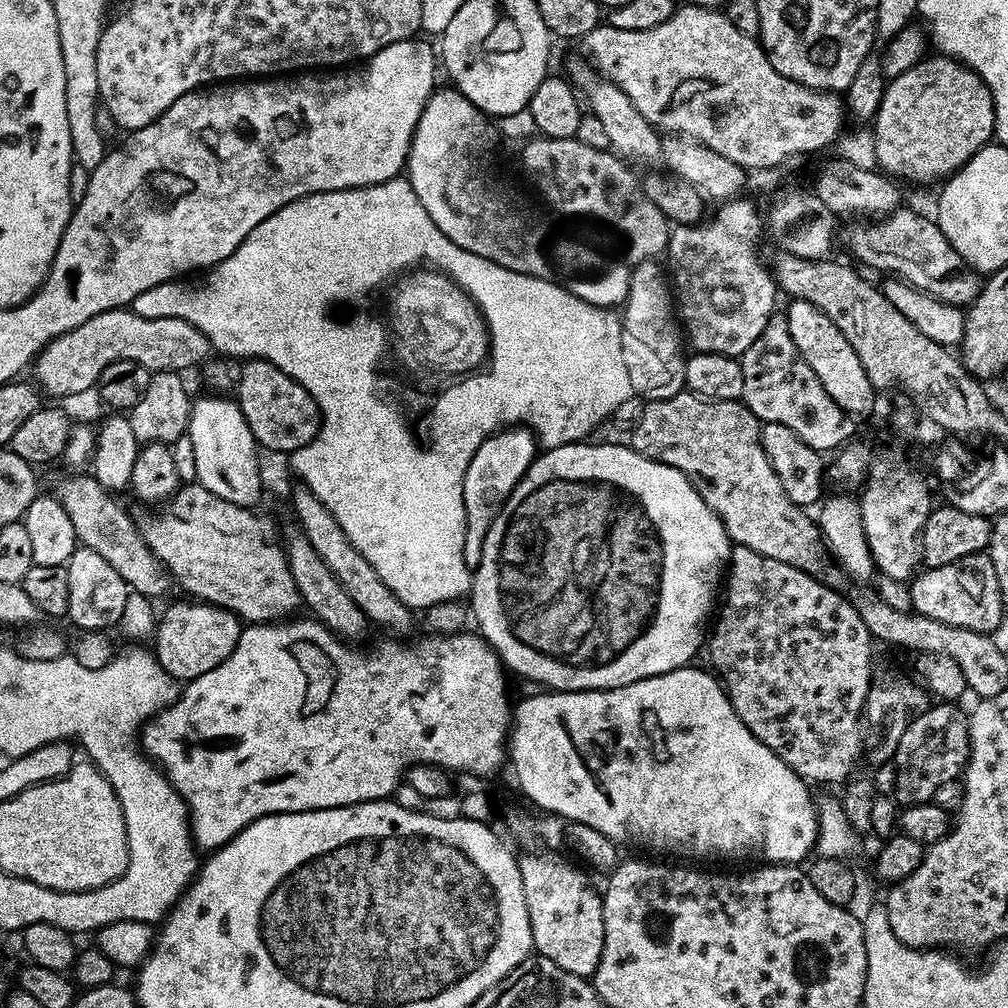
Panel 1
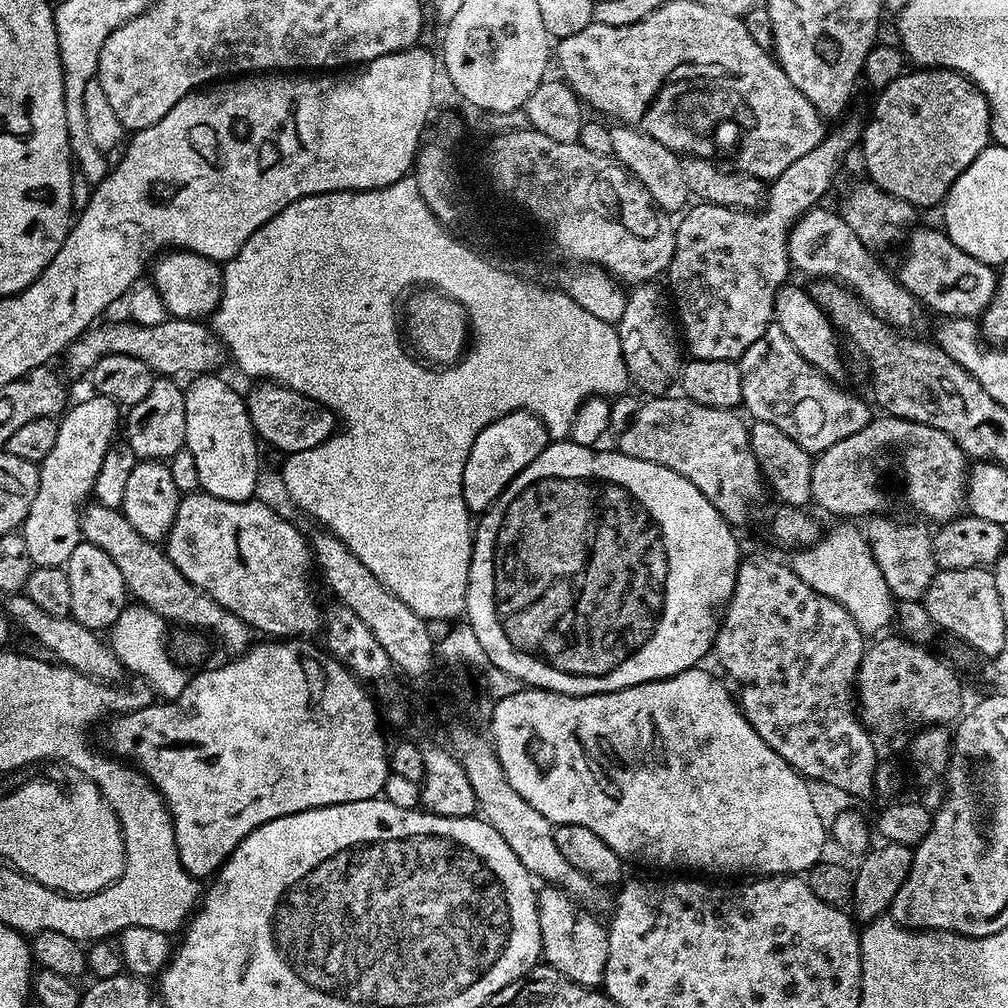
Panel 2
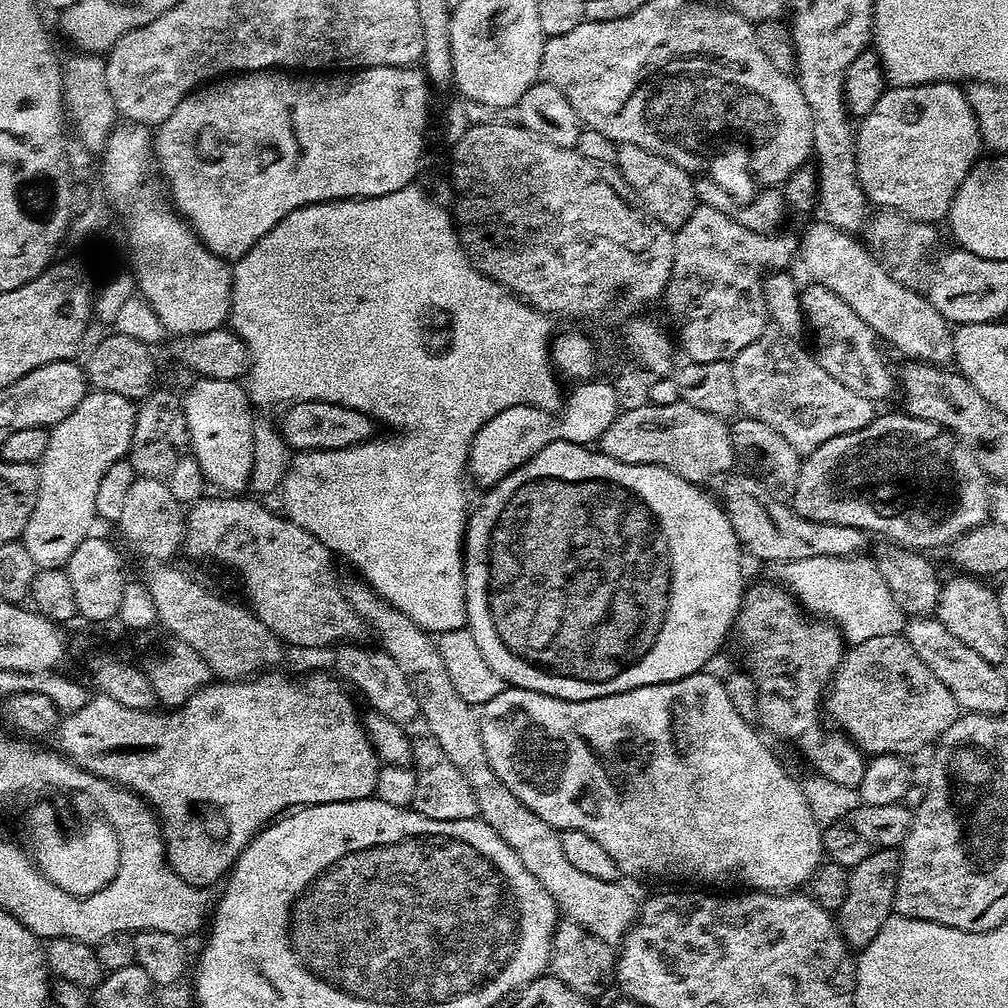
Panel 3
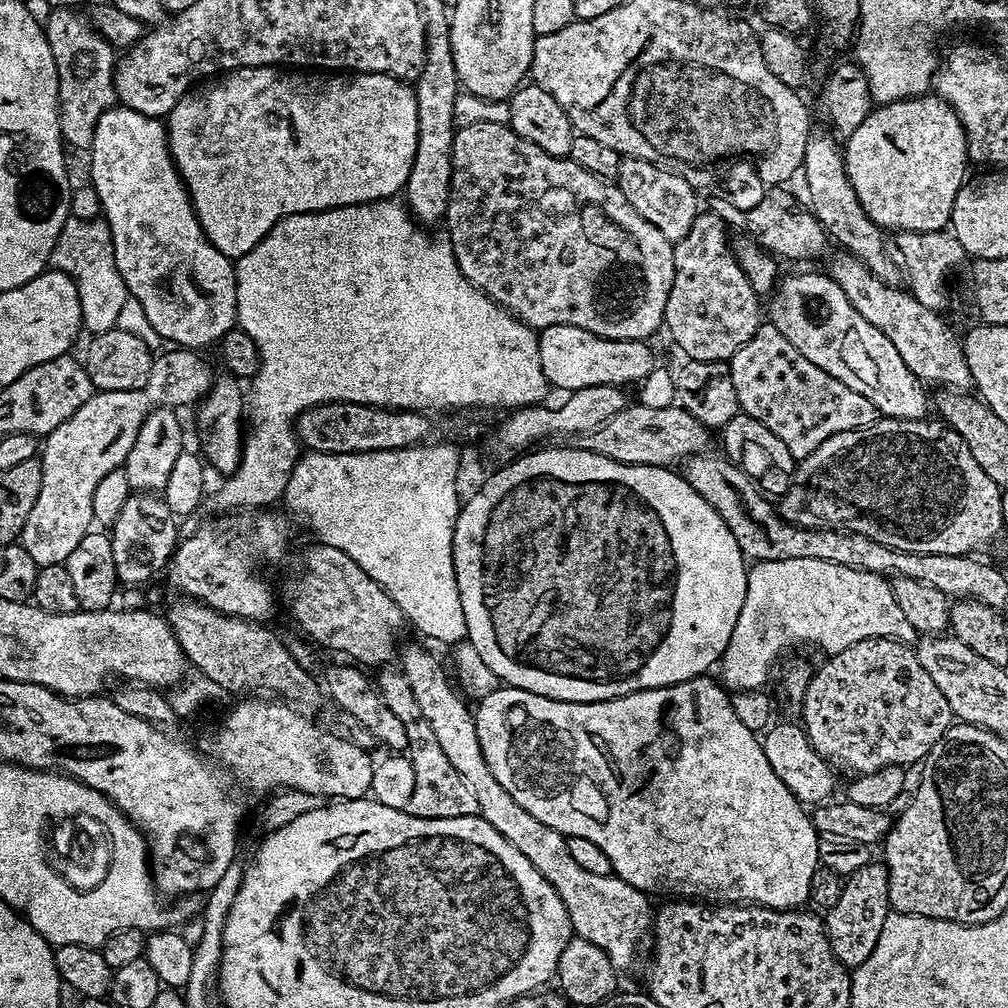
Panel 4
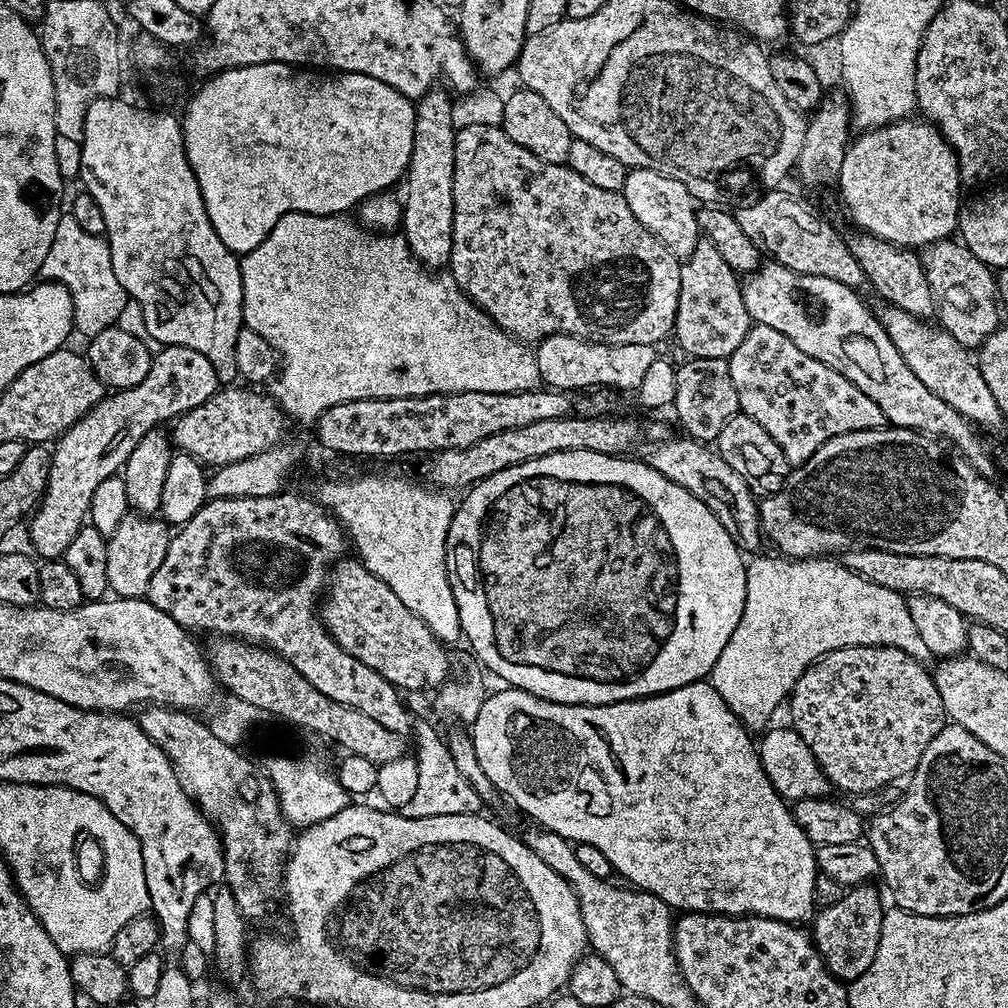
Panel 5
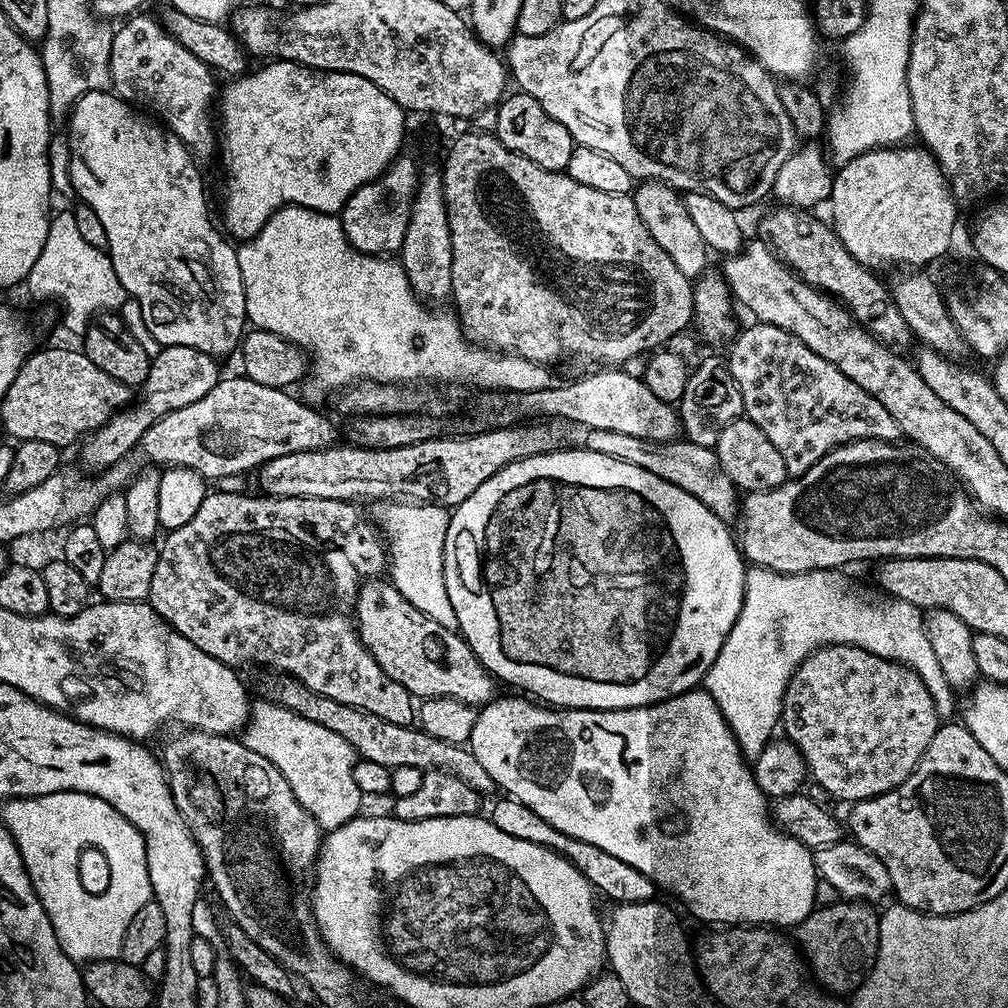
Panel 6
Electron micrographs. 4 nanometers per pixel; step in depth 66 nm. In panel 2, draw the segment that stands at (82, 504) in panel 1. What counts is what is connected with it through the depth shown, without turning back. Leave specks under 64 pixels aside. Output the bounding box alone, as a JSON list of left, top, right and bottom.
[80,502,254,654]

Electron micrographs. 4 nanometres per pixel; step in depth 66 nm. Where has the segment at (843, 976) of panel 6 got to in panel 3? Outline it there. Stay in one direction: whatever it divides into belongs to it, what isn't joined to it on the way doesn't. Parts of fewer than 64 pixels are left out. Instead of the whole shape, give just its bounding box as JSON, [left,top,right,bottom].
[838,848,900,949]

